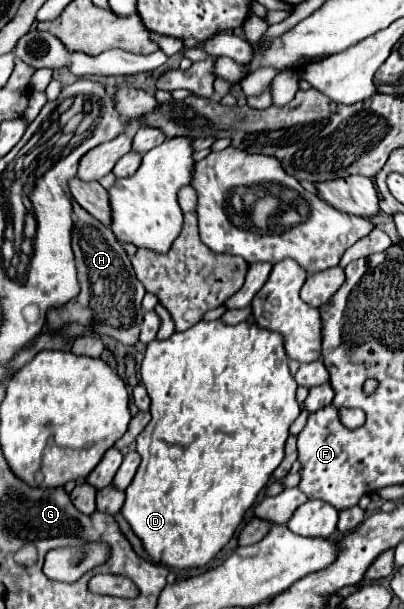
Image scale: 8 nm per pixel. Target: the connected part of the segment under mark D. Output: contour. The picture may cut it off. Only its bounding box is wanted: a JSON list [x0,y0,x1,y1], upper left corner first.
[121,319,301,569]

